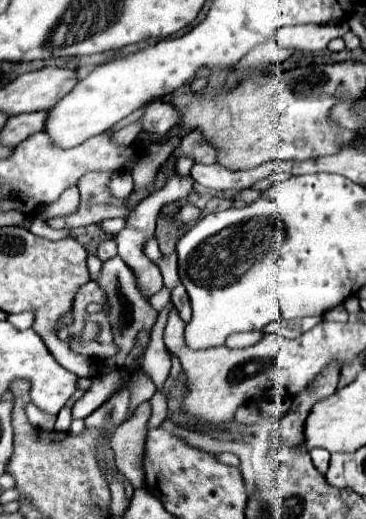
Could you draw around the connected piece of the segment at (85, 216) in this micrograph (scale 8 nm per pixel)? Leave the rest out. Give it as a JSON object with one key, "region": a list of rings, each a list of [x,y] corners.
{"region":[[[108,171],[84,175],[78,183],[80,205],[76,213],[56,217],[54,227],[86,227],[108,217],[126,217],[128,209],[124,207],[124,199],[116,199],[106,191],[108,179]]]}

